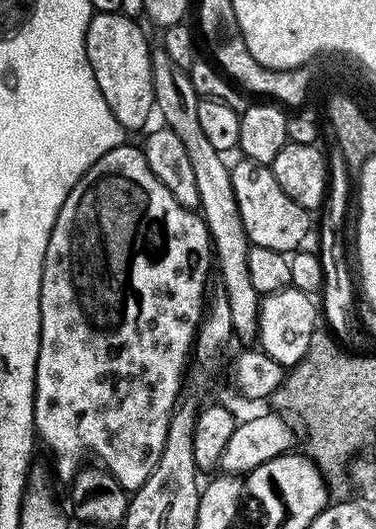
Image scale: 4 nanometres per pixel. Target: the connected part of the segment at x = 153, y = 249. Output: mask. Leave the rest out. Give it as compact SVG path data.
M124 142L118 148L109 150L109 154L102 156L79 179L77 186L73 186L69 198L65 198L57 214L57 222L51 231L43 259L39 299L39 353L35 367L35 430L42 447L44 444L51 451L51 460L55 463L53 472L58 479L60 476L64 482L74 480L80 468L84 467L86 460L83 459L91 455L99 456L98 463L111 472L128 493L134 494L138 488L145 486L145 478L153 474L161 458L171 416L185 388L191 350L195 346L195 336L199 333L199 324L205 311L207 275L210 272L212 275L213 249L207 223L198 211L181 206L177 198L173 198L173 194L161 186L153 170L149 170L149 162L145 162L142 147L135 145L134 148L130 142Z

